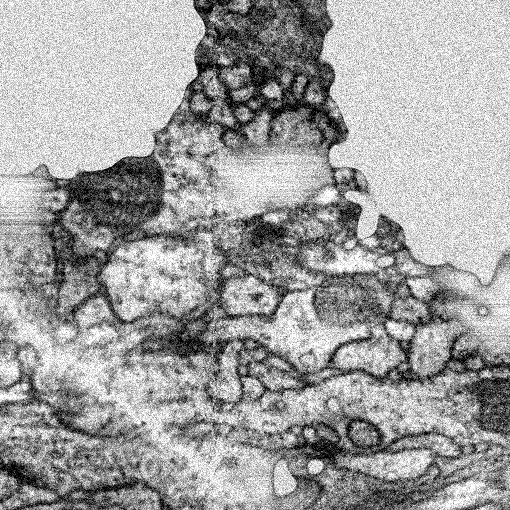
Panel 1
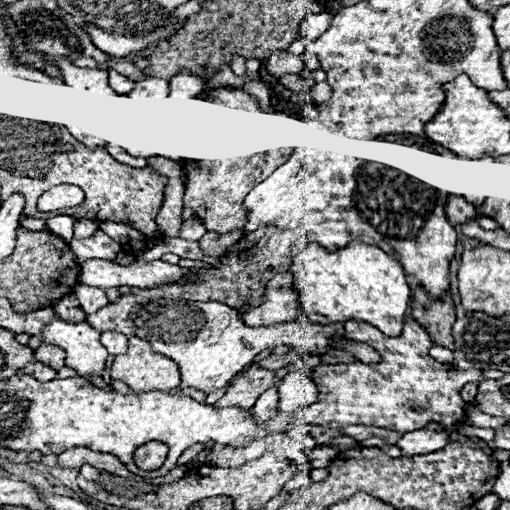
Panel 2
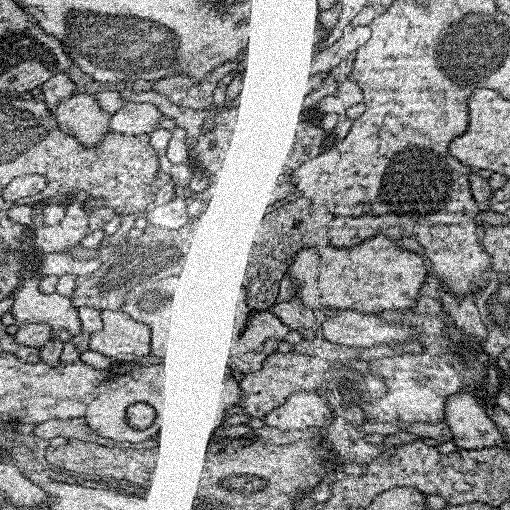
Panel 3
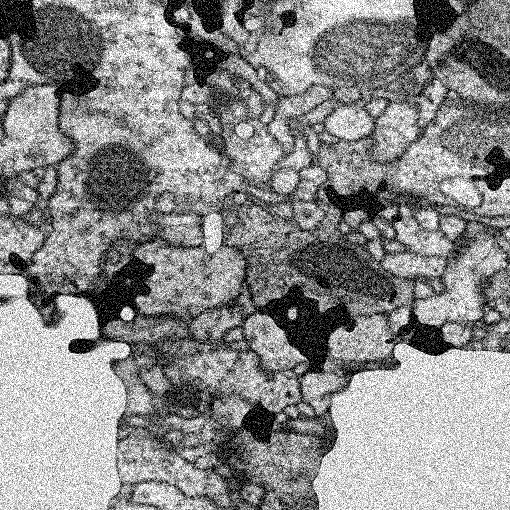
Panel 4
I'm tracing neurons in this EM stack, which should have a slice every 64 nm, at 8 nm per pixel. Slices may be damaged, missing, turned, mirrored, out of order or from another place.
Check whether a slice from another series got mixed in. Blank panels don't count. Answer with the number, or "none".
none

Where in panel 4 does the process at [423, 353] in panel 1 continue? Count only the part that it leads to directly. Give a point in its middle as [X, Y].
[475, 260]

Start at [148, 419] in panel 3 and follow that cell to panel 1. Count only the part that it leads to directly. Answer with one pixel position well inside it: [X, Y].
[362, 434]

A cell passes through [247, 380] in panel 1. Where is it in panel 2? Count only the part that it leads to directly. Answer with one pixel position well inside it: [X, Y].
[267, 404]

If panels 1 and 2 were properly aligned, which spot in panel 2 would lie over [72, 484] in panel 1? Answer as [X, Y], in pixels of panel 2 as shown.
[424, 505]

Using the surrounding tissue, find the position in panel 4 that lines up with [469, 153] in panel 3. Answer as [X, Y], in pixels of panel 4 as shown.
[58, 150]

